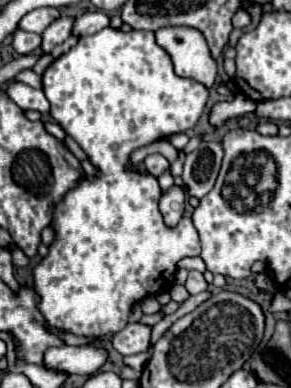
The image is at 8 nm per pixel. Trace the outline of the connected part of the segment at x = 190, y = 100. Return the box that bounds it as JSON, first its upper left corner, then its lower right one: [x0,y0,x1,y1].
[33,28,208,342]

